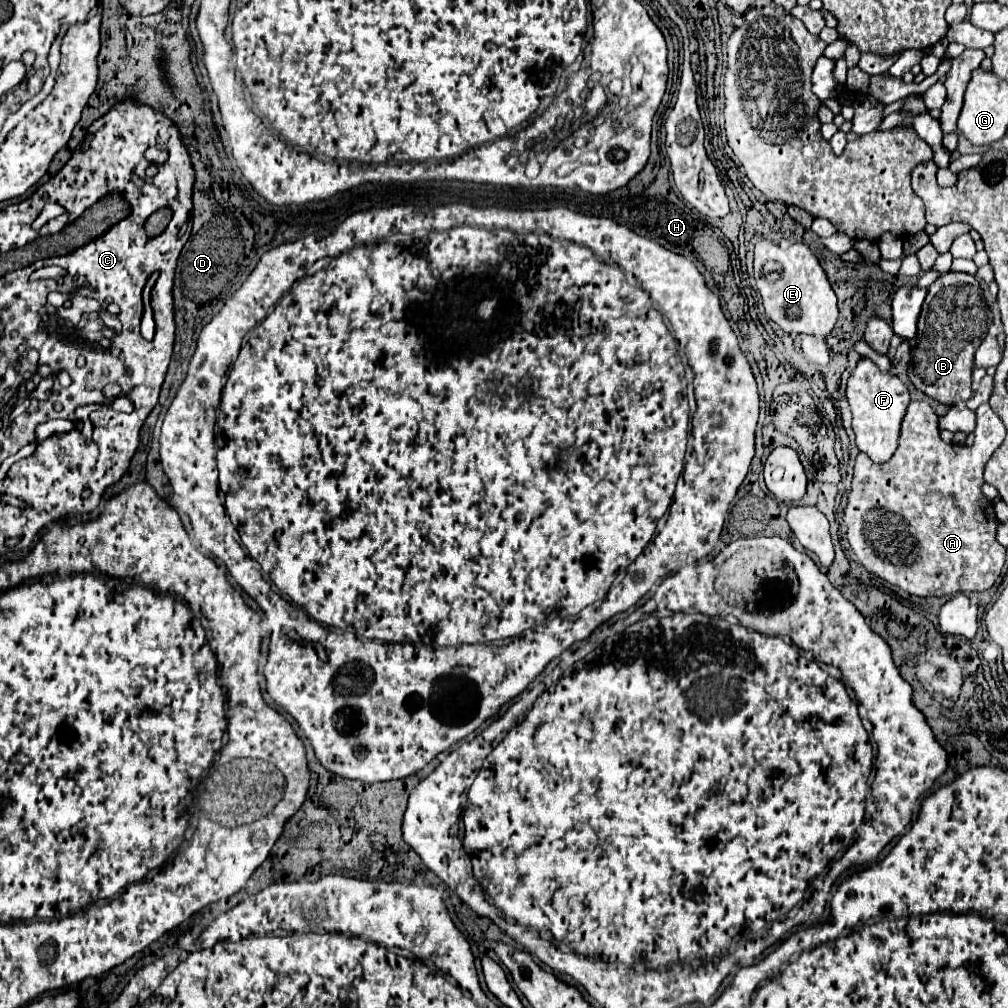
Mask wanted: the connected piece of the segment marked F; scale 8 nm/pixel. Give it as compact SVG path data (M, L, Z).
M862 357L848 379L846 397L852 409L852 429L856 433L858 449L864 451L872 461L884 463L898 447L900 423L910 403L906 385L896 375L882 371L872 359Z

